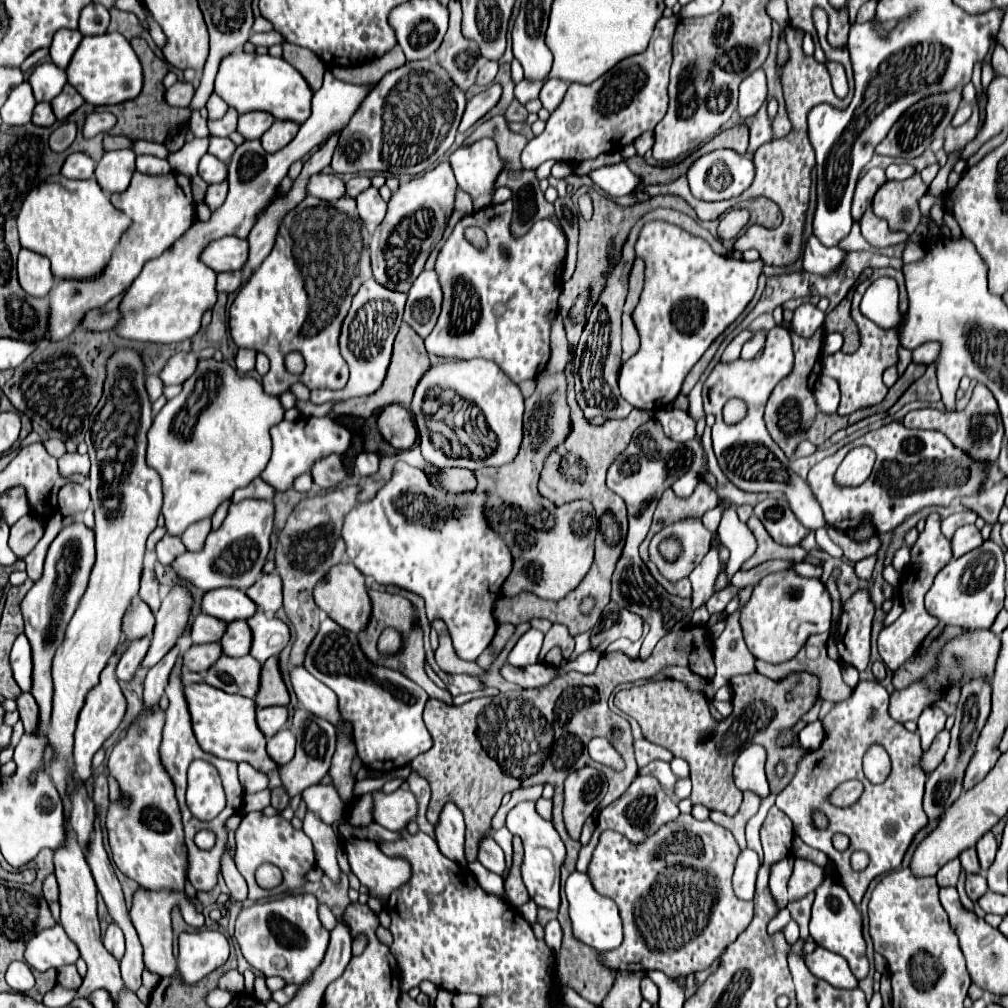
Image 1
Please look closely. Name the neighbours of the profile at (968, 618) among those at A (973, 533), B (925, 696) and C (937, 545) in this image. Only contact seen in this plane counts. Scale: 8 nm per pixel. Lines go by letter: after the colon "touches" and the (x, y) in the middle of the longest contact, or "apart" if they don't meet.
A: touches (968, 551)
B: touches (977, 628)
C: touches (928, 589)

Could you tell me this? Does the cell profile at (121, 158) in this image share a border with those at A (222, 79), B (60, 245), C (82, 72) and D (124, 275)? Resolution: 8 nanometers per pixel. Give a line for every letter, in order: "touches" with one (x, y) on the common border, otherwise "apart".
A: apart
B: touches (100, 186)
C: apart
D: touches (126, 187)

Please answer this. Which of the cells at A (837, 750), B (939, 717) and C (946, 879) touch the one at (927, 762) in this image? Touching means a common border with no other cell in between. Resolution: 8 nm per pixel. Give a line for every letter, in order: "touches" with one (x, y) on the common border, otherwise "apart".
A: touches (919, 766)
B: touches (934, 739)
C: apart

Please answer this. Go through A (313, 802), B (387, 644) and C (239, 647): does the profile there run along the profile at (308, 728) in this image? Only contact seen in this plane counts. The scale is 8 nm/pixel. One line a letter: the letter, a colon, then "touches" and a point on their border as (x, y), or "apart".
A: touches (309, 786)
B: apart
C: apart

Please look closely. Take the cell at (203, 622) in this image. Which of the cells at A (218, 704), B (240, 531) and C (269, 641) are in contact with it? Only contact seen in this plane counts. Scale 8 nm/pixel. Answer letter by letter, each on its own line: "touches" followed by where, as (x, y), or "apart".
A: apart
B: apart
C: apart

